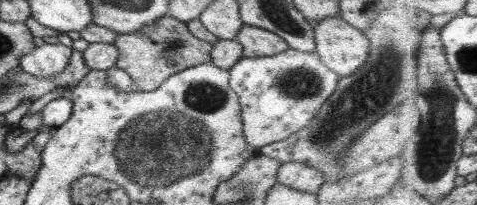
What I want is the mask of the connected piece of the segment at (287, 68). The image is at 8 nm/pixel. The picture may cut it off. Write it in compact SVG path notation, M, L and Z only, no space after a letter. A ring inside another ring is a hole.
M290 48L273 56L254 58L242 56L228 70L229 85L238 95L245 141L257 151L266 145L287 139L297 130L307 126L323 102L331 97L339 80L337 73L323 64L316 52L304 53Z

